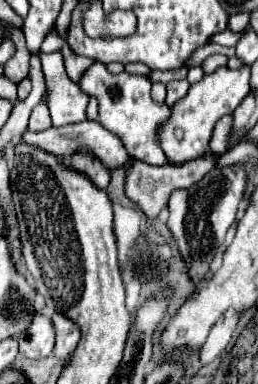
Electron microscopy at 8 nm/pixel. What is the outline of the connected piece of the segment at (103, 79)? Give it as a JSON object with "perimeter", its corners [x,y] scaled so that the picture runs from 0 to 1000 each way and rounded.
{"perimeter":[[[368,161],[314,203],[306,214],[314,234],[345,250],[368,250],[384,266],[384,323],[461,359],[477,359],[477,375],[523,401],[523,411],[570,422],[593,432],[659,430],[651,411],[616,375],[616,333],[647,318],[663,302],[663,286],[640,271],[601,271],[585,260],[585,214],[570,198],[516,198],[492,188],[430,193],[415,188],[415,172],[391,161]]]}

